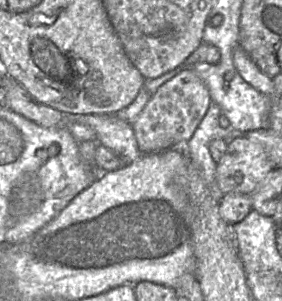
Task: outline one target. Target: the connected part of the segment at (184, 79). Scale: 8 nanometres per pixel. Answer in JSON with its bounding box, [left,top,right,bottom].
[131,68,210,155]

